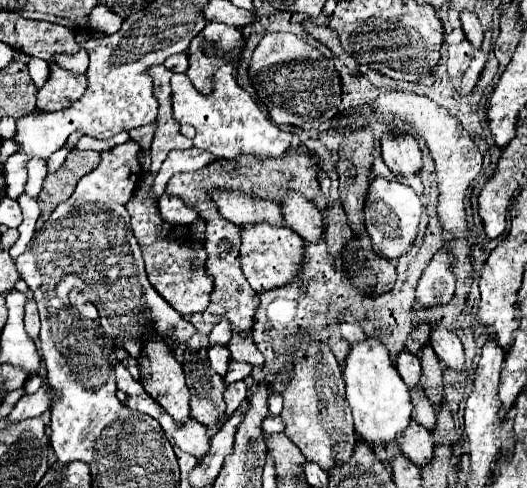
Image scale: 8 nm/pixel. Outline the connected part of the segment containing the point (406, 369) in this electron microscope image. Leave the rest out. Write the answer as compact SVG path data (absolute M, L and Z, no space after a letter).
M402 351L396 359L396 369L408 387L416 387L420 381L420 359L408 351Z

